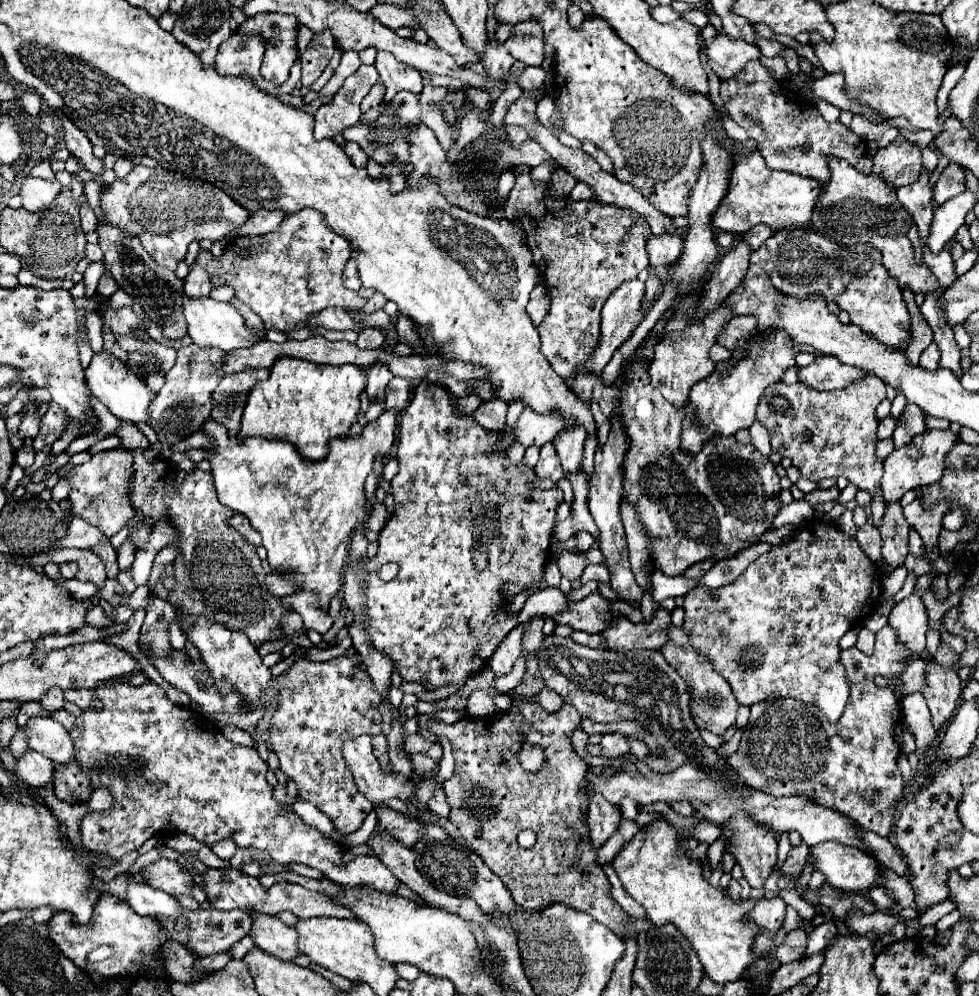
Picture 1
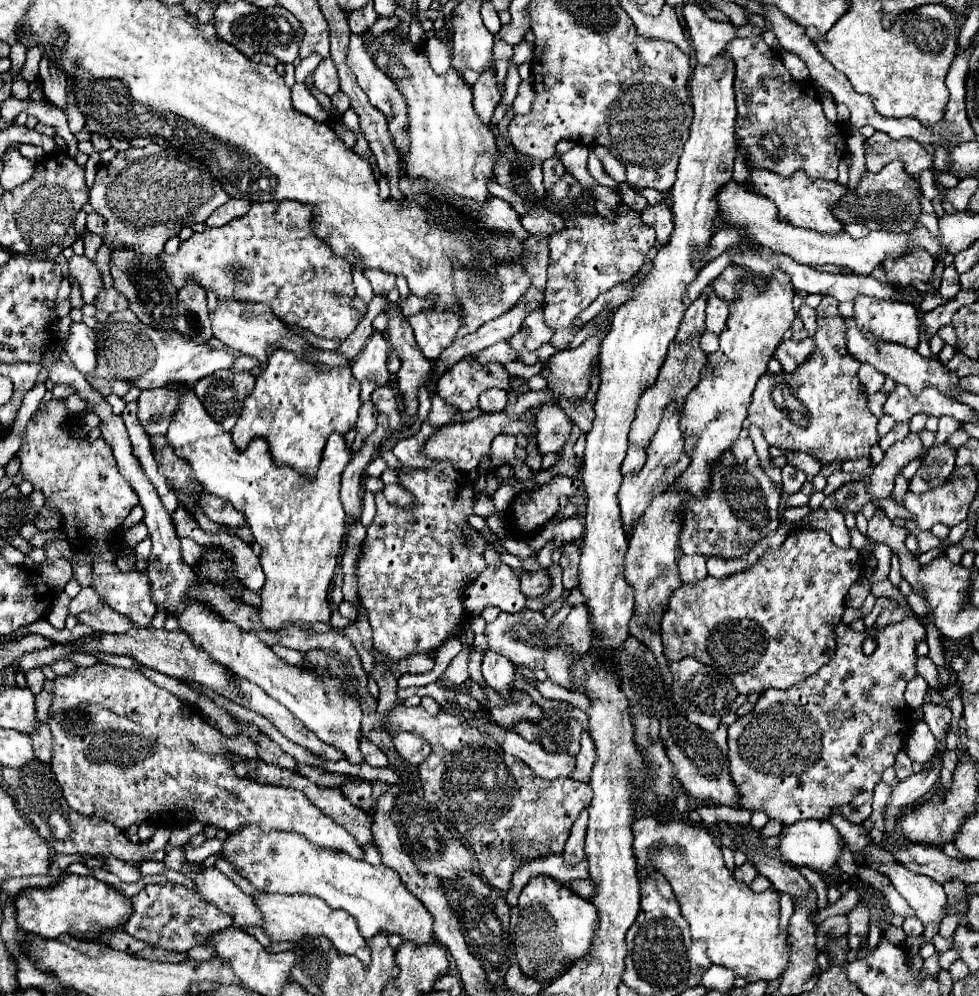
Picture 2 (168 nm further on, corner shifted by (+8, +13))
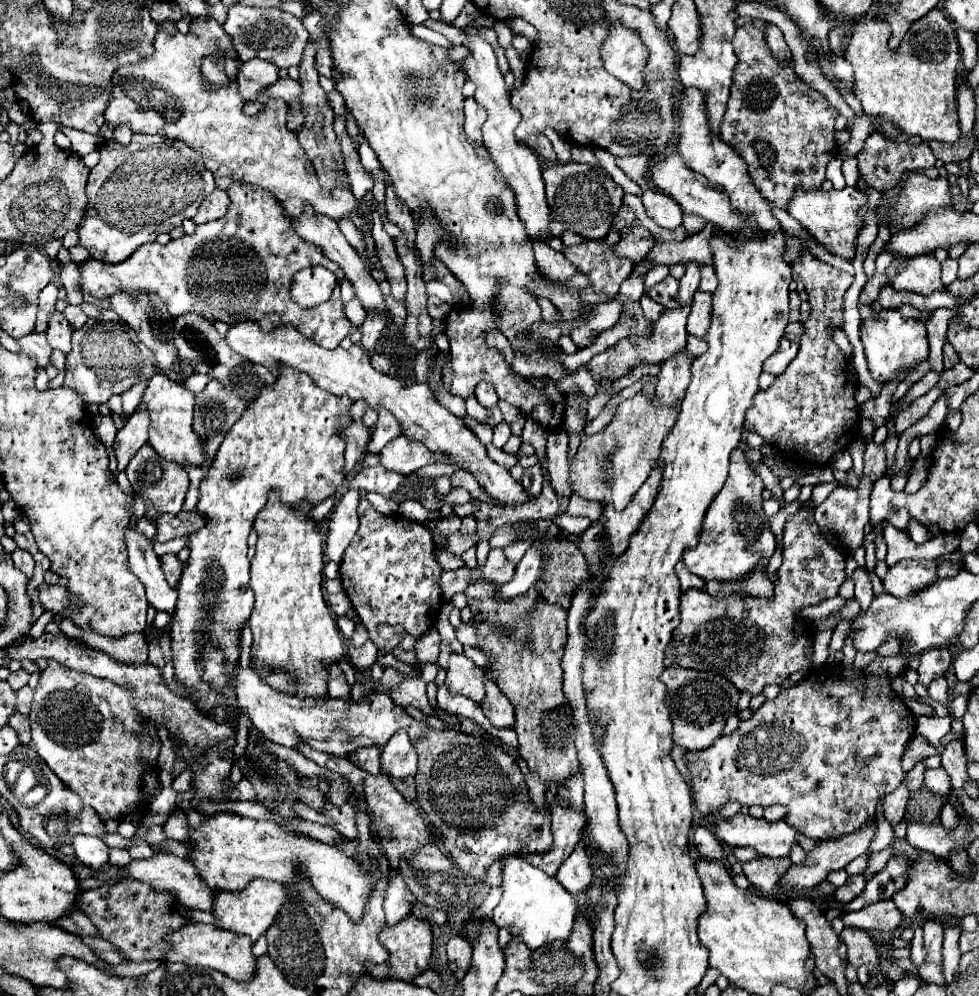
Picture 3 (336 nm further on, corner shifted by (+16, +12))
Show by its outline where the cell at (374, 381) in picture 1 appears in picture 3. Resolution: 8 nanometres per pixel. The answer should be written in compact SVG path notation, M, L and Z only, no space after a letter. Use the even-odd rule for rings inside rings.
M368 314L360 330L362 330L362 340L360 340L362 348L366 348L368 352L374 352L376 342L384 332L384 318L380 318L380 314Z

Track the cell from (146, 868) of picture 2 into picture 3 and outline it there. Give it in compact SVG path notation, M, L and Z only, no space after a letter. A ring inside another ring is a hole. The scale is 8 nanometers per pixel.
M110 850L110 864L112 866L120 866L120 868L124 868L124 866L128 866L130 864L130 854L126 852L126 850Z

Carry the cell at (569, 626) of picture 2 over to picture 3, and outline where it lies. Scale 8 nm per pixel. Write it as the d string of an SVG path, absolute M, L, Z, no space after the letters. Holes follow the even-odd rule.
M478 580L472 582L464 594L470 600L472 612L484 612L484 620L492 622L492 626L508 624L510 630L514 630L508 638L496 638L496 634L488 634L488 638L484 638L482 650L498 658L484 672L486 676L496 680L498 688L514 706L514 730L520 742L518 750L520 756L528 762L530 770L538 772L540 780L546 784L564 782L564 778L568 778L568 774L572 774L572 770L576 770L578 766L574 746L576 730L572 720L572 708L564 698L563 671L560 666L566 646L566 610L544 602L534 608L534 586L526 594L520 594L512 600L494 600L496 586L492 586L492 582Z

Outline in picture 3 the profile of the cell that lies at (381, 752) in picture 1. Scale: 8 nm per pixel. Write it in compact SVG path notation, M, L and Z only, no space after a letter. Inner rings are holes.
M366 746L366 748L358 748L348 756L356 766L378 774L380 772L380 750L376 746Z

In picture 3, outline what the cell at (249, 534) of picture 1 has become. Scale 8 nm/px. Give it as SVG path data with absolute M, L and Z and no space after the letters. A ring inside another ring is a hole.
M182 510L180 514L174 514L174 516L160 514L156 540L158 542L168 542L172 538L192 534L192 532L200 530L204 524L206 524L206 520L204 520L202 514L198 514L198 510L192 510L192 512Z

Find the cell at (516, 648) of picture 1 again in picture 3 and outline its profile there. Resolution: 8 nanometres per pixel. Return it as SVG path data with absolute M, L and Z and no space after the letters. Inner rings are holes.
M484 678L484 688L486 696L482 700L482 712L486 718L496 726L496 728L512 728L514 726L514 710L508 698L500 692L496 682L492 678Z

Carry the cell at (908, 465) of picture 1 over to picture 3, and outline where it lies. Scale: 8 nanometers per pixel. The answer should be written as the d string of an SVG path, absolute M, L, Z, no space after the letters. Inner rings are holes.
M862 476L858 488L838 486L826 500L814 510L814 520L820 526L820 532L832 546L852 554L864 538L864 526L868 524L868 510L870 510L870 492L874 488L874 480L870 476Z

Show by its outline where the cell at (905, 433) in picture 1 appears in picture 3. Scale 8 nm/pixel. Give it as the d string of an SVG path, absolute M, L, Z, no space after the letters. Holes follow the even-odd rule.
M868 442L868 448L864 452L864 472L872 474L872 478L882 478L886 474L886 452L884 452L884 444L876 444L876 442Z

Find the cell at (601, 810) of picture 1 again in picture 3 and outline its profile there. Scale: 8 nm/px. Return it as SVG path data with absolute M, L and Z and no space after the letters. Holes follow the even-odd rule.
M582 844L574 848L570 858L558 868L556 880L572 894L580 894L588 888L588 882L592 880L592 870L588 870L588 852Z

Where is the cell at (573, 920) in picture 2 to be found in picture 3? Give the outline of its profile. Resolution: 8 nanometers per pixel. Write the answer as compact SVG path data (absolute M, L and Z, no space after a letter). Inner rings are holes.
M508 856L504 860L502 890L502 900L492 914L492 920L498 928L508 928L510 934L520 938L530 950L538 950L554 940L566 942L570 938L578 914L578 904L574 896L564 890L556 878L544 874L542 870L534 868L518 856Z

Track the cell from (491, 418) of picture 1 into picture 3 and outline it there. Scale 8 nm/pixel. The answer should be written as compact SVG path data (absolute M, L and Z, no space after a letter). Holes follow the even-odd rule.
M480 382L480 386L476 386L476 398L482 406L494 406L498 404L498 398L496 398L496 392L492 390L492 386L488 386L488 382Z

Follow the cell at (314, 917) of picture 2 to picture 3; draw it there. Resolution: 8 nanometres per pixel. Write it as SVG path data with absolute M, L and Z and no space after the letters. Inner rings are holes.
M256 880L250 882L240 892L220 892L216 896L214 916L218 918L220 928L226 928L236 934L246 934L252 938L252 942L256 942L272 926L272 922L278 918L284 904L290 900L292 900L292 890L286 888L284 884L272 880Z

